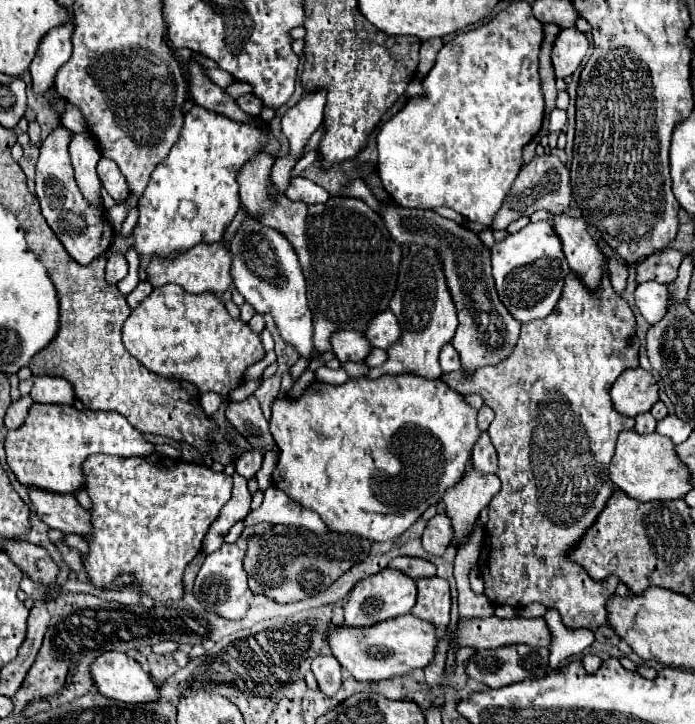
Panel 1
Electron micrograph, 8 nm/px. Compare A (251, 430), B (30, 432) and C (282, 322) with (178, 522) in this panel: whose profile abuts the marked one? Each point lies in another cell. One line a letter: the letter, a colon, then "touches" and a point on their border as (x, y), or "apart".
A: apart
B: touches (109, 454)
C: apart

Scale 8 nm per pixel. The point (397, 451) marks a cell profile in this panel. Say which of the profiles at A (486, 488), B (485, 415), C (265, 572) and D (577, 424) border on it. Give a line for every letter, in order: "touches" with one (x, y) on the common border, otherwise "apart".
A: touches (455, 484)
B: touches (476, 422)
C: touches (352, 534)
D: touches (450, 387)

